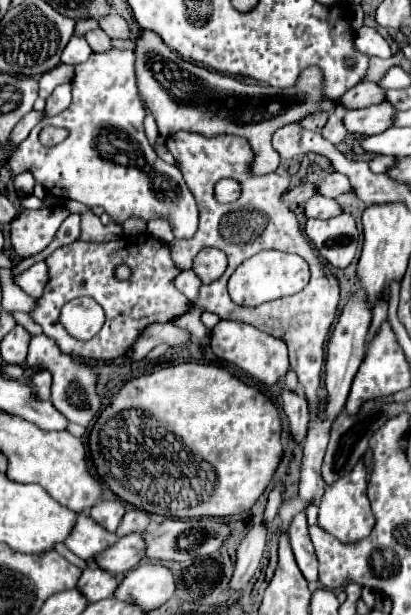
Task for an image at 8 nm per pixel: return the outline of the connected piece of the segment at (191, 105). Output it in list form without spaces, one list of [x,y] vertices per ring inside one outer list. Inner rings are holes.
[[[140,29],[134,47],[136,55],[136,79],[138,93],[146,107],[156,119],[160,135],[172,135],[176,131],[194,131],[206,137],[218,133],[232,133],[246,137],[254,151],[254,162],[250,167],[252,175],[266,175],[278,169],[280,157],[272,155],[272,133],[288,123],[298,123],[306,115],[318,111],[334,111],[336,99],[326,99],[324,79],[320,67],[306,67],[298,77],[298,83],[290,91],[278,91],[268,85],[246,85],[230,75],[208,71],[196,63],[184,61],[176,51],[166,47],[154,31]]]

